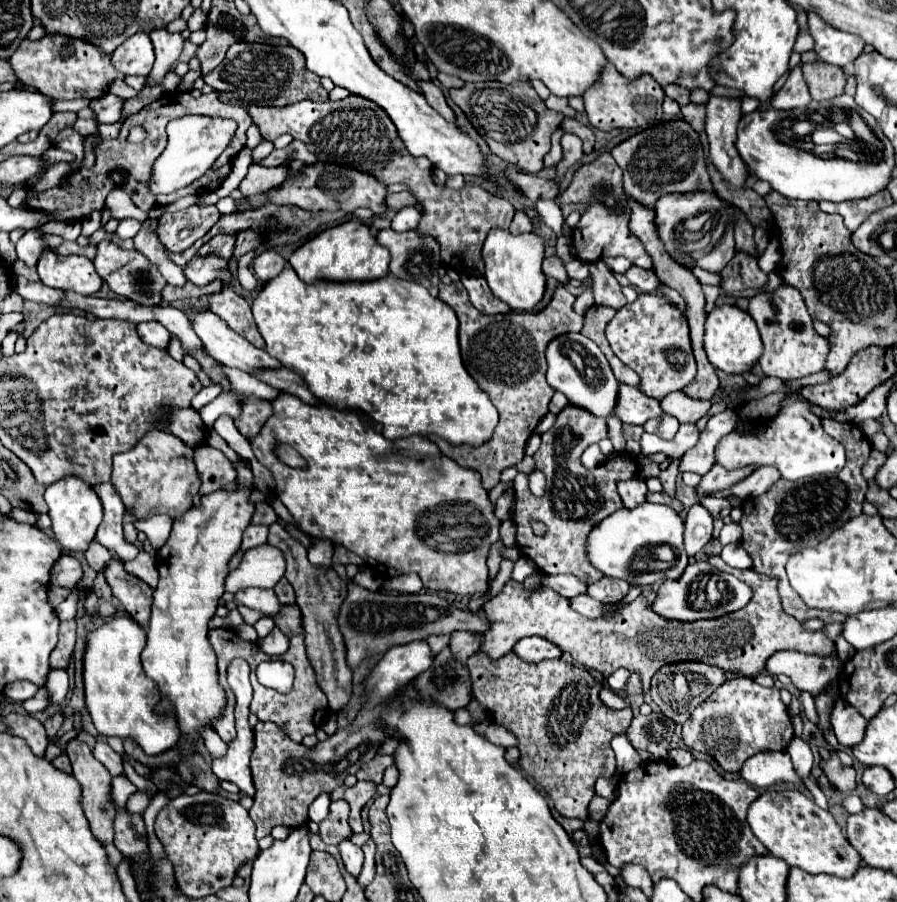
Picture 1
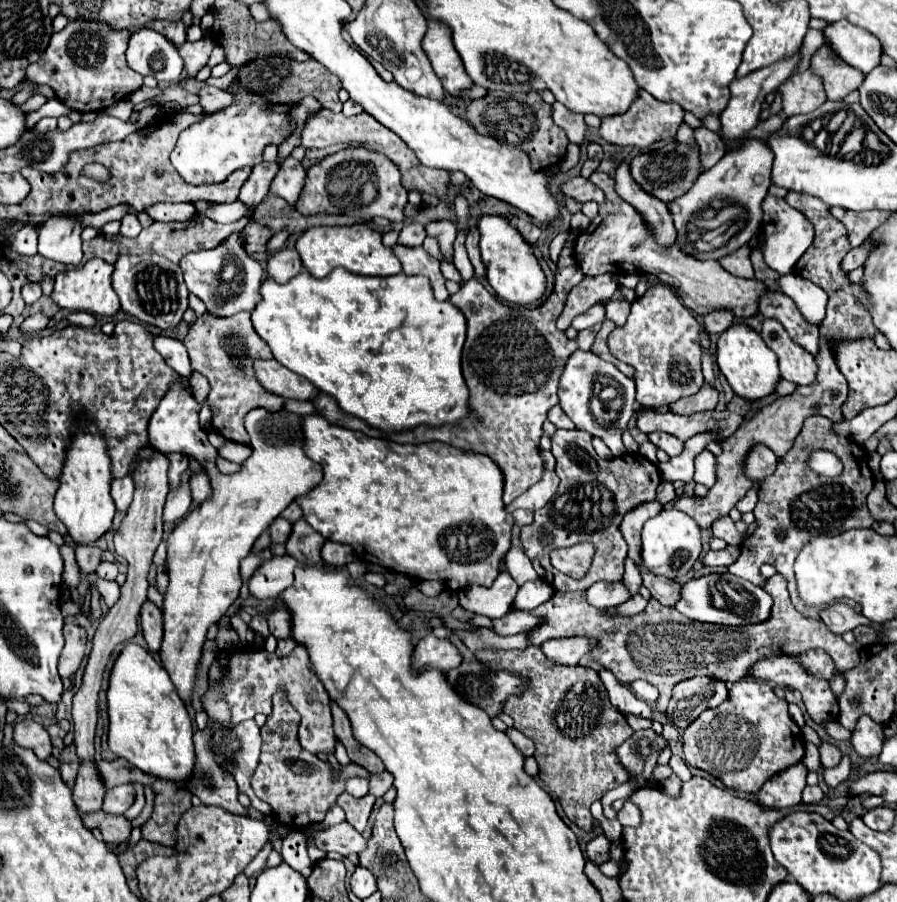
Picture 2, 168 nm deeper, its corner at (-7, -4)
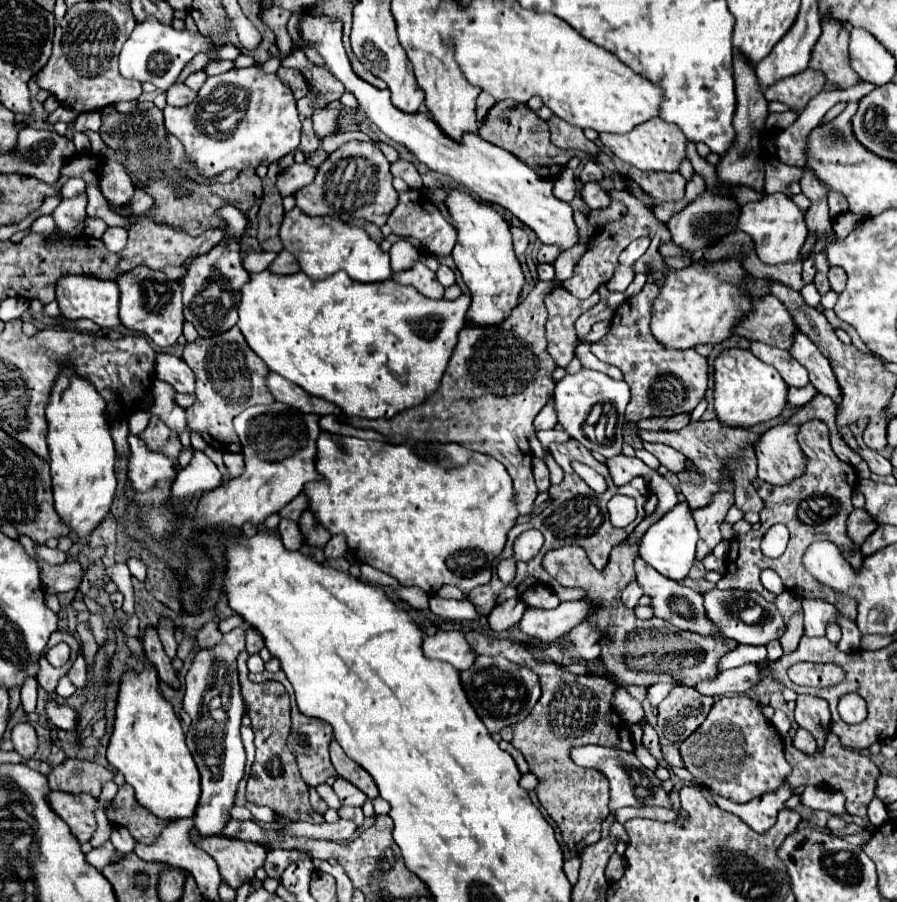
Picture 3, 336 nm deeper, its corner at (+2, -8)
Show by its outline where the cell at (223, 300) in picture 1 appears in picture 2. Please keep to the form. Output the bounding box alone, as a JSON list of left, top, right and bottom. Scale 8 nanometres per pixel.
[184,311,284,445]

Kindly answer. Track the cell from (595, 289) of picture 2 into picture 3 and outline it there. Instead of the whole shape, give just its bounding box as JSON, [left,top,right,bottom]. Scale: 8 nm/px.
[545,287,599,367]

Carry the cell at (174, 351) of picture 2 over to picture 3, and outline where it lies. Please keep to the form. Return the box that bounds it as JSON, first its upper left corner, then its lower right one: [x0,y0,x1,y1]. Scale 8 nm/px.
[155,353,195,393]

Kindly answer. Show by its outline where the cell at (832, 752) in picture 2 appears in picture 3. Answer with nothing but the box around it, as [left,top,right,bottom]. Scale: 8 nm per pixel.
[793,729,817,755]

